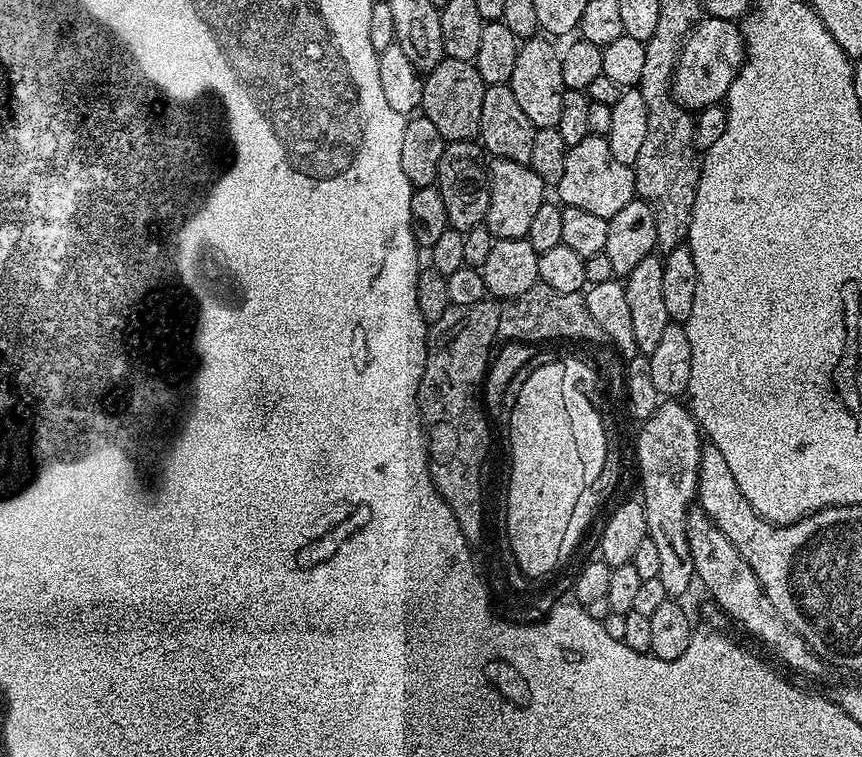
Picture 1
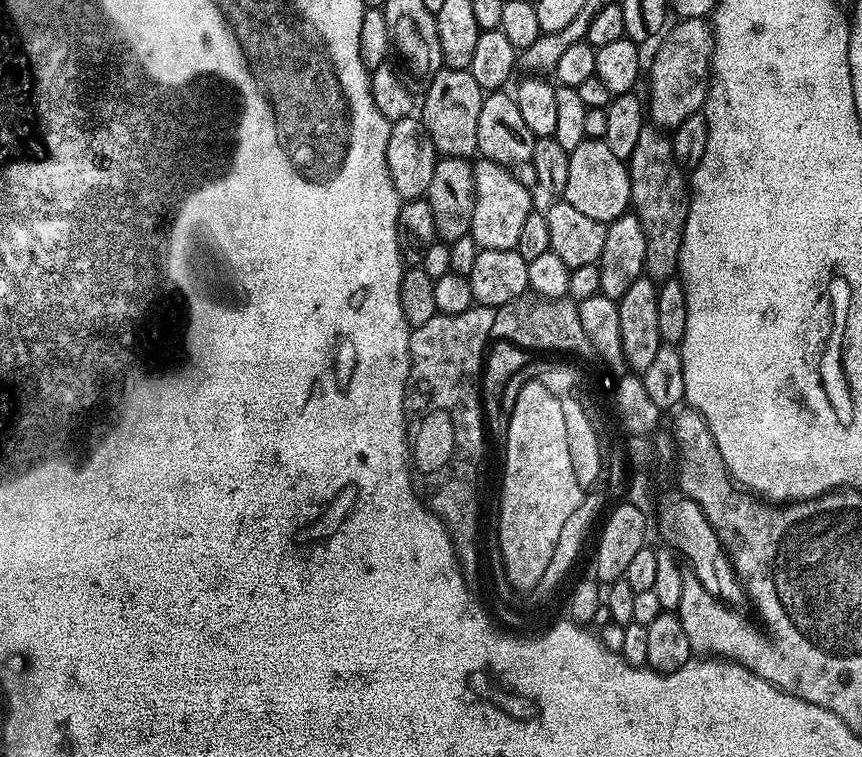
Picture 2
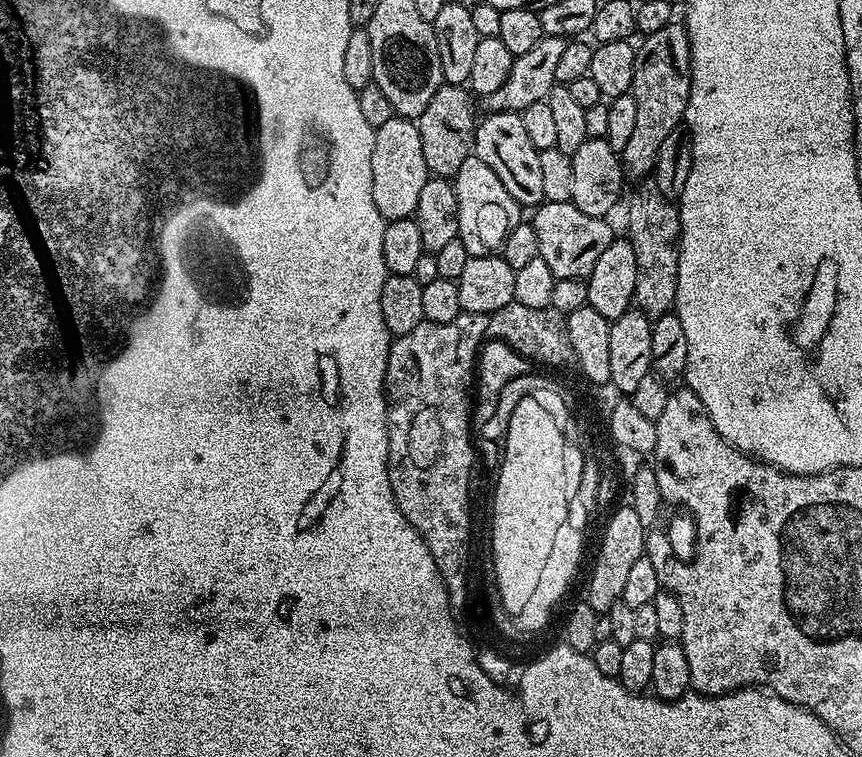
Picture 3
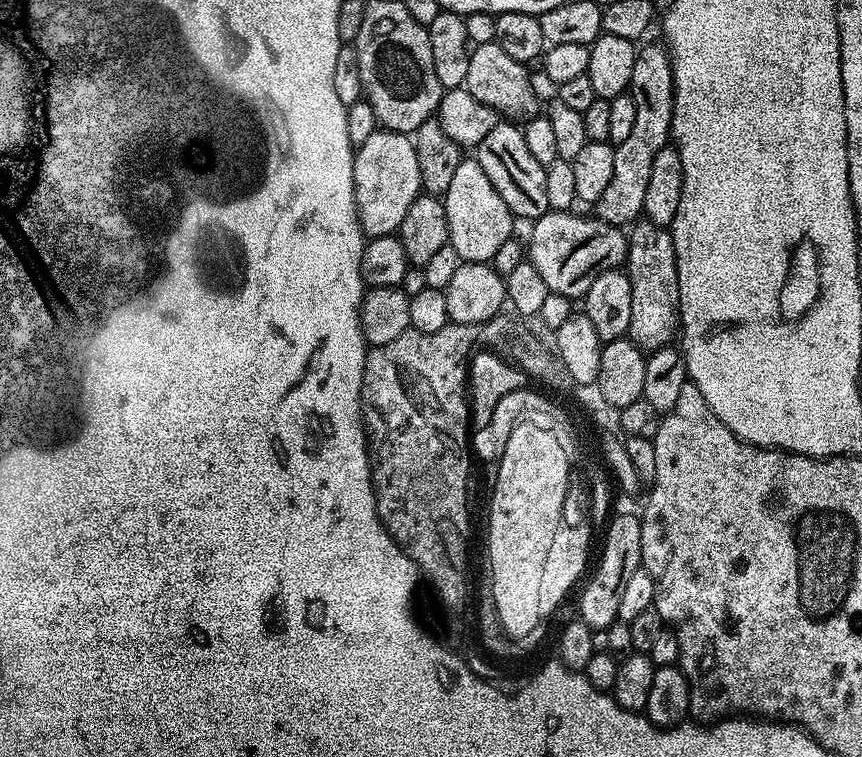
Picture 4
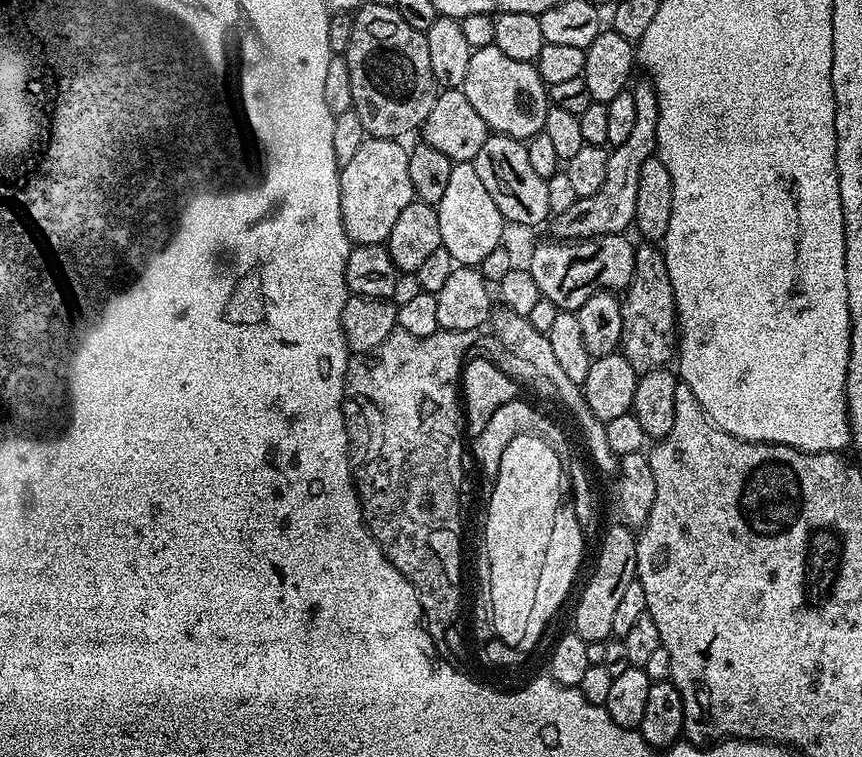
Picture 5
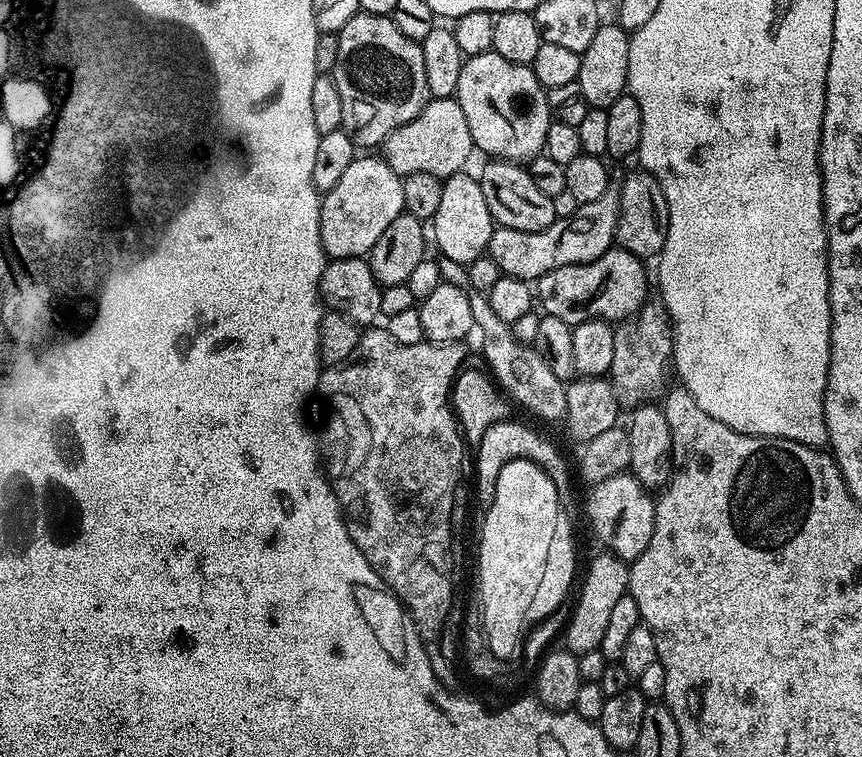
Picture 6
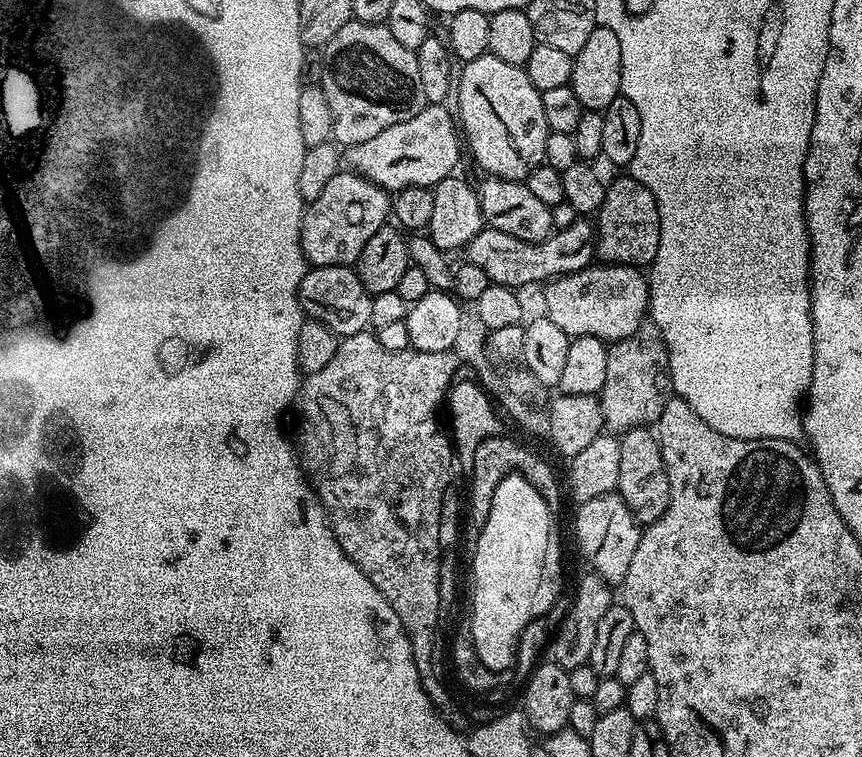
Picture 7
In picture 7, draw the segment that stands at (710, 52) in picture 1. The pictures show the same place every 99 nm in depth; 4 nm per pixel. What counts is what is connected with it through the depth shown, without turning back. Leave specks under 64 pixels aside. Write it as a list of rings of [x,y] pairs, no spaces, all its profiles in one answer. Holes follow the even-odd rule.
[[[578,218],[570,226],[553,231],[542,243],[524,242],[514,234],[502,234],[502,230],[485,226],[462,252],[468,255],[465,256],[467,263],[485,271],[489,282],[520,290],[522,286],[536,282],[542,284],[557,276],[580,272],[591,265],[595,257],[595,231],[589,221],[583,220]]]

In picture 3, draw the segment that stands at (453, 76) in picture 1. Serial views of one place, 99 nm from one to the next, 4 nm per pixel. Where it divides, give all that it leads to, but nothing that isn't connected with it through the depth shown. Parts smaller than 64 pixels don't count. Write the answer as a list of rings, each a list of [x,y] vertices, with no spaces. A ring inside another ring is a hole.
[[[444,84],[436,91],[434,98],[430,98],[430,106],[426,106],[426,110],[422,110],[422,114],[418,117],[418,127],[422,138],[422,154],[426,158],[428,171],[433,177],[455,177],[456,171],[462,166],[462,162],[466,162],[466,158],[473,155],[477,121],[472,120],[471,98],[473,99],[467,87]]]

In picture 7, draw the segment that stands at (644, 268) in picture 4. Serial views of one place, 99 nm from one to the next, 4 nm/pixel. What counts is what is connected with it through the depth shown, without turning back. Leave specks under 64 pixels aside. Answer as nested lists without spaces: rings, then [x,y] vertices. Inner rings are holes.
[[[645,322],[638,330],[634,330],[634,334],[630,334],[630,338],[617,340],[609,347],[606,358],[606,382],[598,393],[604,427],[609,433],[623,434],[631,428],[655,425],[666,402],[673,399],[673,396],[672,375],[668,369],[668,348],[664,345],[664,339],[656,324]]]

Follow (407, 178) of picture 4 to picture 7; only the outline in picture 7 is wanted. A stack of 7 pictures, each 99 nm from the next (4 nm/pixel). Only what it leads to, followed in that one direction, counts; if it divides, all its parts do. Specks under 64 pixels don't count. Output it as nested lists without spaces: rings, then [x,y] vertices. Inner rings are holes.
[[[351,170],[337,172],[330,182],[305,207],[304,221],[300,227],[300,245],[304,259],[314,268],[355,265],[362,254],[362,246],[374,238],[379,228],[385,227],[390,216],[390,196],[374,181]]]

